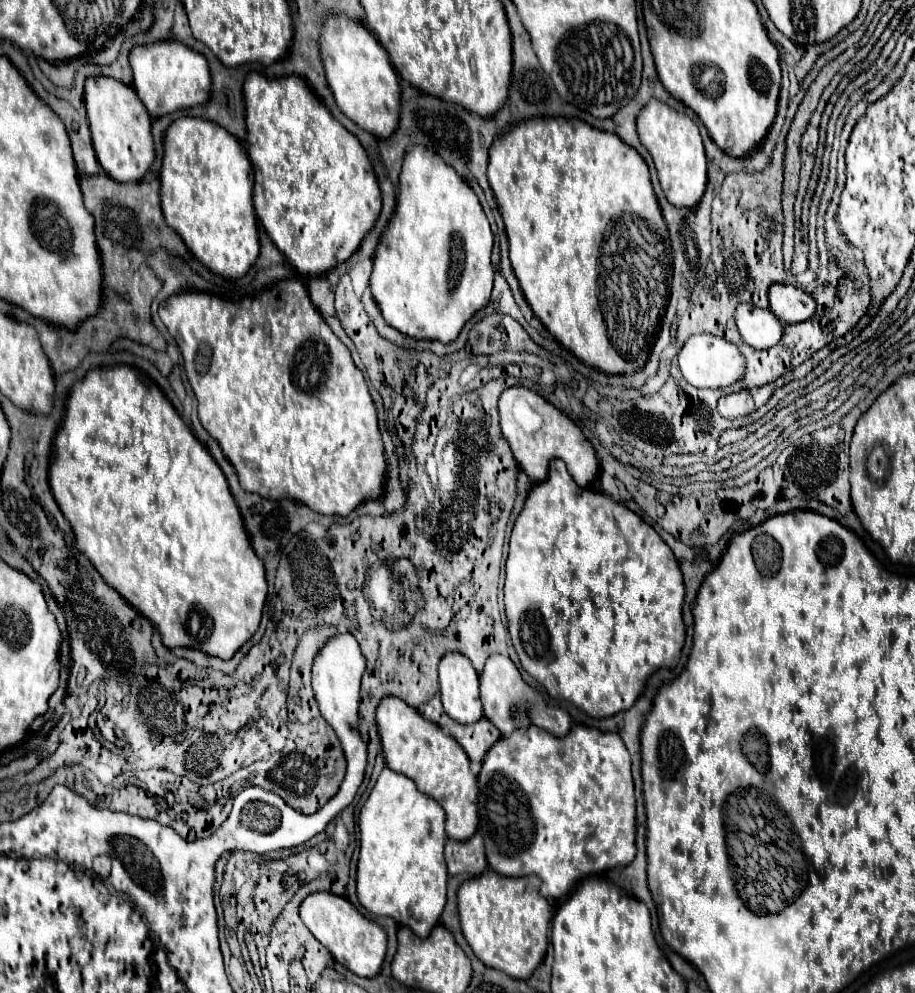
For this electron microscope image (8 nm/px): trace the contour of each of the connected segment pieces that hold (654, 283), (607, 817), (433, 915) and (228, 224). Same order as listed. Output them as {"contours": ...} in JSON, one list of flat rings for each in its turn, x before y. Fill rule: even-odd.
{"contours":[[[535,117,523,123,509,127,507,133,497,137,489,151,489,185,495,193,501,217,505,221,505,231,509,237,509,257,515,277,523,289,527,303,533,313,541,319,547,331,569,351,573,351,585,365,595,367,603,373,633,373,641,369,649,357,653,343,663,325,663,317,667,311,667,303,671,297,671,277,673,277,673,249,667,235,667,225,657,205,657,197,651,185,651,173,643,157,621,141,615,133,599,131,589,123,577,117]],[[529,725,523,729,517,729,513,735,509,737,501,737,499,743,495,743,495,747,491,747,491,751,487,751,487,759,483,759,483,771,479,773,479,833,485,839,485,847,487,847,487,861,489,867,501,875,507,877,525,877,525,875,539,875,541,879,541,895,543,897,553,897,559,899,565,893,571,891,571,887,587,877,587,875,597,875,603,873,607,869,619,867,619,865,627,865,631,863,631,859,635,857,635,797,633,797,633,777,631,777,631,759,627,753,627,747,623,743,623,739,617,733,603,733,599,729,591,729,591,727,581,727,575,725,569,733,567,739,557,739,553,735,549,735,547,731],[567,747,573,747,573,759,571,759,571,767,567,767,567,771,559,771,555,767,549,767,549,757,557,757,557,755,565,755]],[[383,769,371,795,367,797,359,813,359,861,357,861,357,897,359,903,375,913,393,917,399,925,411,927,415,935,427,937,431,929,439,923,441,911,445,907,445,883,447,865,443,859,445,845,445,811,439,803,417,789,417,785,391,769]],[[181,117,165,131,159,181,167,225,177,231,191,253,225,279,243,277,259,257,259,235,251,201,253,171,239,141,217,123]]]}

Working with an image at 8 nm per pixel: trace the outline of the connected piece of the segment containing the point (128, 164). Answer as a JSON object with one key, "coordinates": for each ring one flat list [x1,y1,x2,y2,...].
{"coordinates":[[95,75,85,81,87,121,93,135,93,147,101,167,115,181,139,181,155,159,153,137,151,137,151,117,143,103,139,101,135,89,113,77]]}

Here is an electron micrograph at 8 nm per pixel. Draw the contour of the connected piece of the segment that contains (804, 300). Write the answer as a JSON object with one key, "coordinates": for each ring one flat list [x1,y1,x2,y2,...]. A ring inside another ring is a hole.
{"coordinates":[[777,283,769,287,769,309,775,317,783,319,783,323,797,325,811,319,815,311,815,301,811,295,793,285]]}

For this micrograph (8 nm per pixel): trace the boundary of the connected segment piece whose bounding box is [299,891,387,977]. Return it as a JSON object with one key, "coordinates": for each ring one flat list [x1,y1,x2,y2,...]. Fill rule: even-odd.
{"coordinates":[[325,891,311,893,299,907,299,915,313,937,323,943,333,959,353,971,359,977,375,977,381,969,385,949,387,949,387,935,375,921,361,915,345,897,331,895]]}

